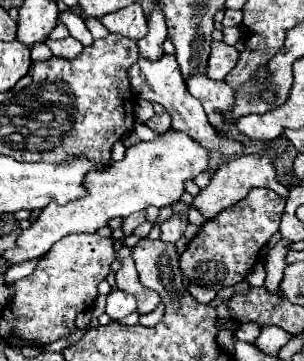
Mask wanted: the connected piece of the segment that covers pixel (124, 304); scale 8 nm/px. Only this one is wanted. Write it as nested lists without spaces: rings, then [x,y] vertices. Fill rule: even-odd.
[[[112,290],[108,294],[108,300],[106,300],[106,314],[112,318],[112,320],[122,320],[124,316],[132,314],[136,310],[136,298],[128,292],[122,292],[122,290]]]

